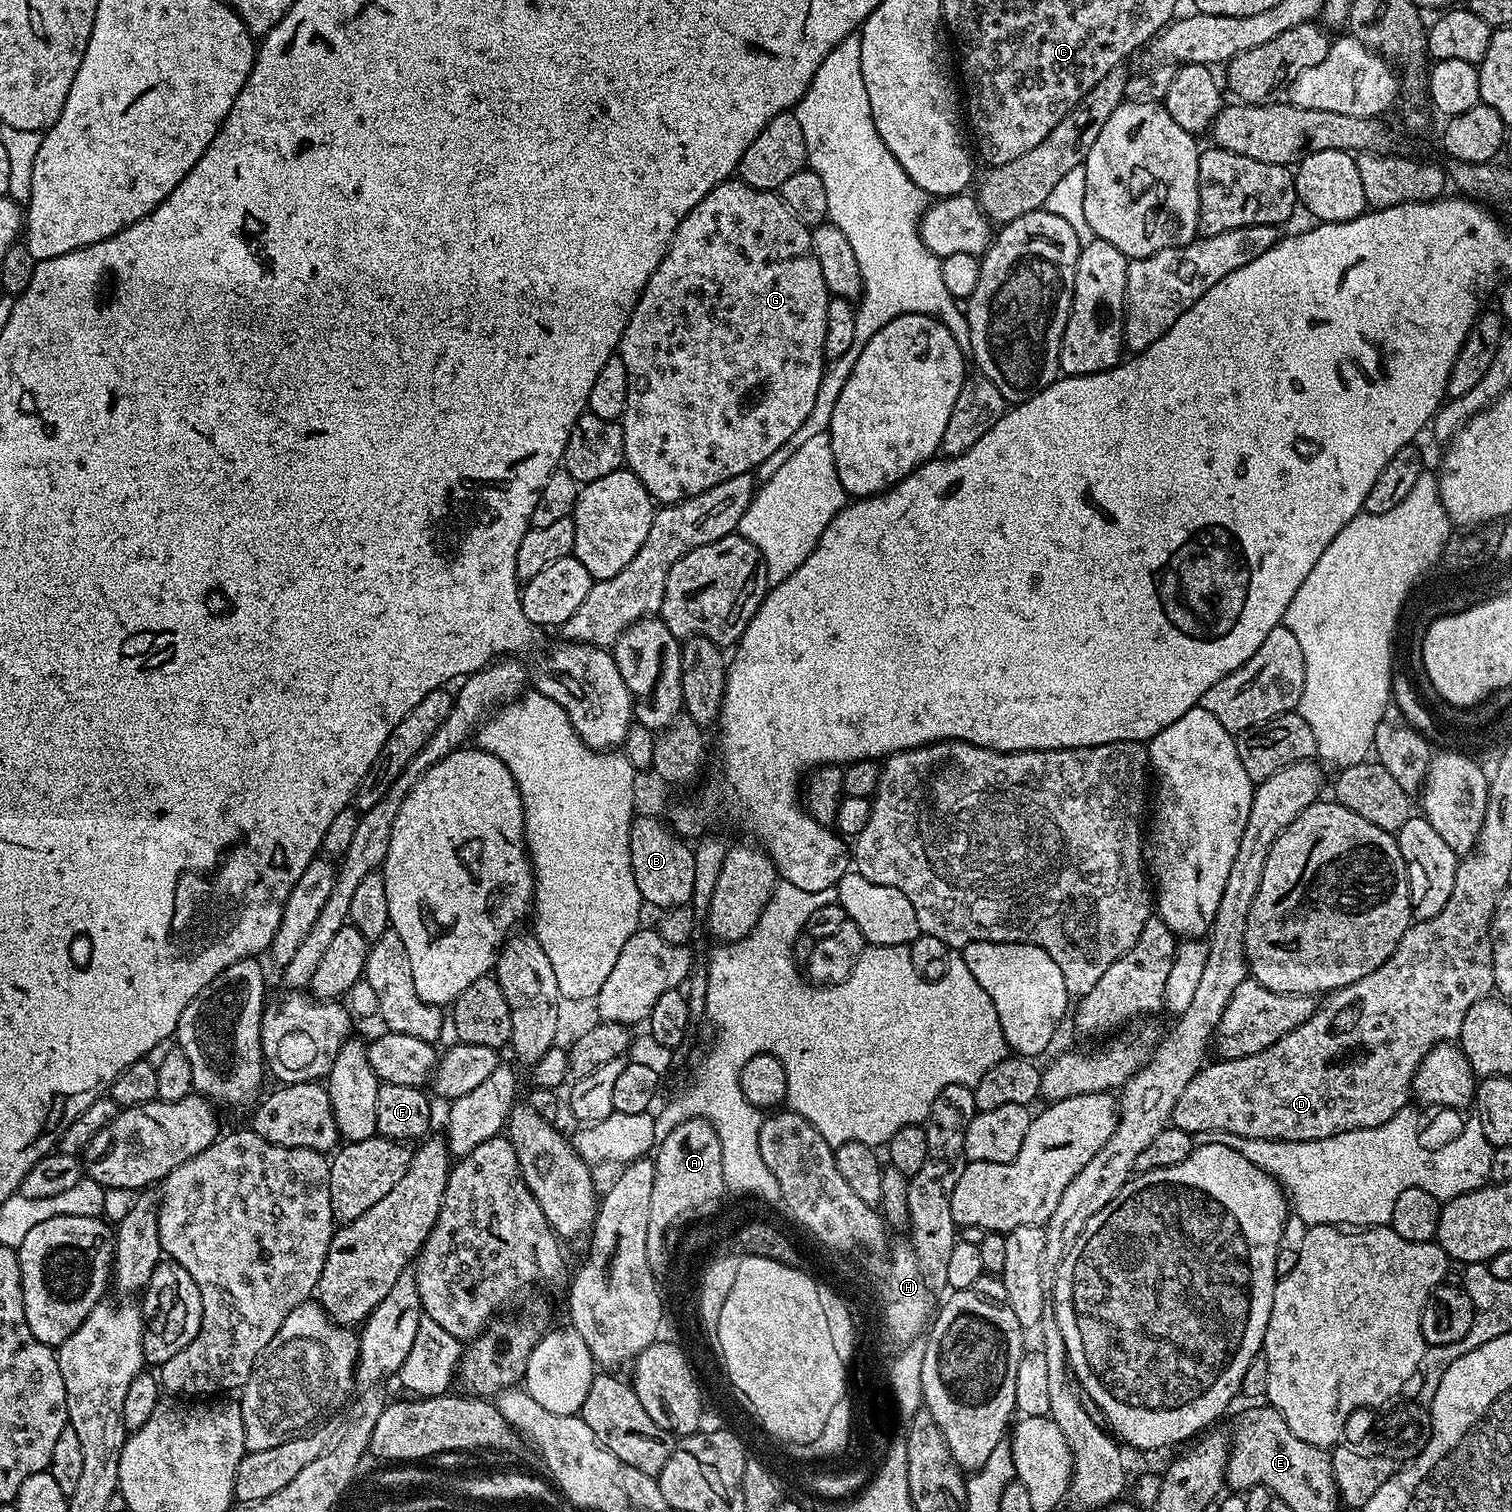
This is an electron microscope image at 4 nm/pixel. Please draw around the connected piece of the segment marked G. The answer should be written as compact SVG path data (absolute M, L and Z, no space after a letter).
M729 178L725 180L724 183L719 184L717 188L712 188L710 194L706 194L706 198L702 198L702 202L698 202L698 206L694 206L694 210L690 210L690 214L686 214L686 218L682 218L678 230L672 235L671 242L668 243L668 252L662 258L658 270L654 270L650 282L646 282L644 292L640 295L638 302L634 306L632 317L626 326L626 330L622 334L620 347L618 349L618 354L622 358L622 362L628 371L628 397L626 398L626 410L622 417L626 467L629 472L633 472L633 474L640 479L642 486L646 486L646 490L651 494L653 501L659 502L664 506L679 504L681 500L689 500L690 497L702 494L706 490L710 490L714 486L718 486L738 474L746 474L747 472L756 470L759 464L766 463L767 460L811 418L812 411L816 408L816 399L820 396L820 383L824 380L824 364L826 365L826 357L824 355L824 343L826 342L826 306L828 305L829 299L830 293L826 282L822 278L822 266L818 266L818 258L814 258L814 246L812 245L812 234L809 225L803 224L803 222L786 207L783 200L780 199L775 191L763 192L760 188L751 188L749 184L744 183L744 181L739 178Z

